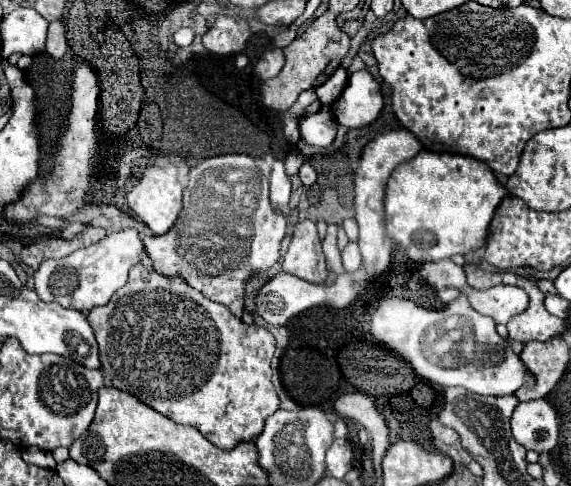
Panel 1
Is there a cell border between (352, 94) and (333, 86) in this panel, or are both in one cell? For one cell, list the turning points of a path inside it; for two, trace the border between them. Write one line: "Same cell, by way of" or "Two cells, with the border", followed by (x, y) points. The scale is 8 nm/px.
Two cells, with the border (331, 107), (332, 104), (334, 104), (334, 102), (336, 101), (336, 98), (339, 98), (340, 94), (343, 92), (344, 86), (347, 84), (348, 75)

